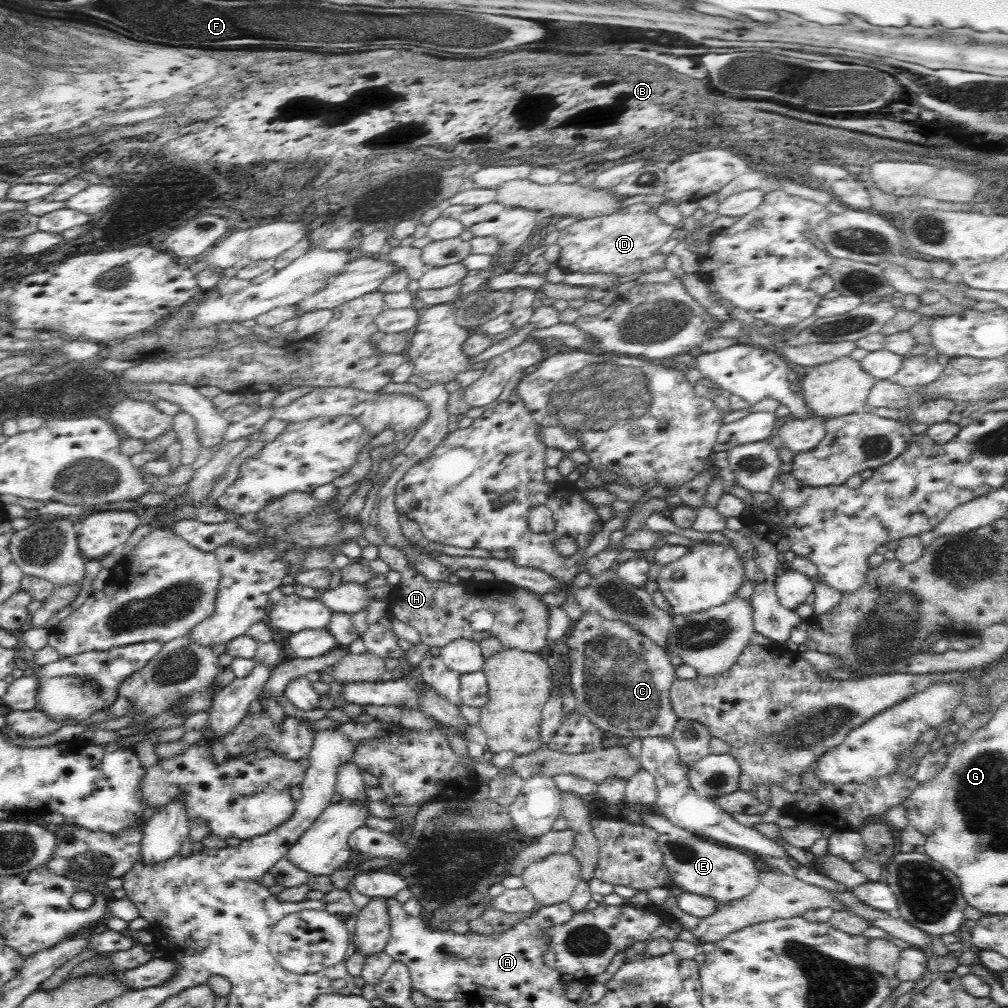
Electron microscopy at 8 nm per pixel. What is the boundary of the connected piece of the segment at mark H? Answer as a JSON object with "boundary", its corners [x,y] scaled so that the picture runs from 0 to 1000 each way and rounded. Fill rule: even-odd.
{"boundary":[[[399,563],[399,577],[385,590],[390,601],[388,611],[410,621],[425,641],[442,641],[454,634],[472,636],[484,632],[493,633],[500,644],[512,644],[532,648],[543,637],[544,601],[519,583],[496,576],[467,576],[452,579],[429,577],[412,563]],[[483,605],[490,611],[485,625],[470,626],[468,609]]]}

